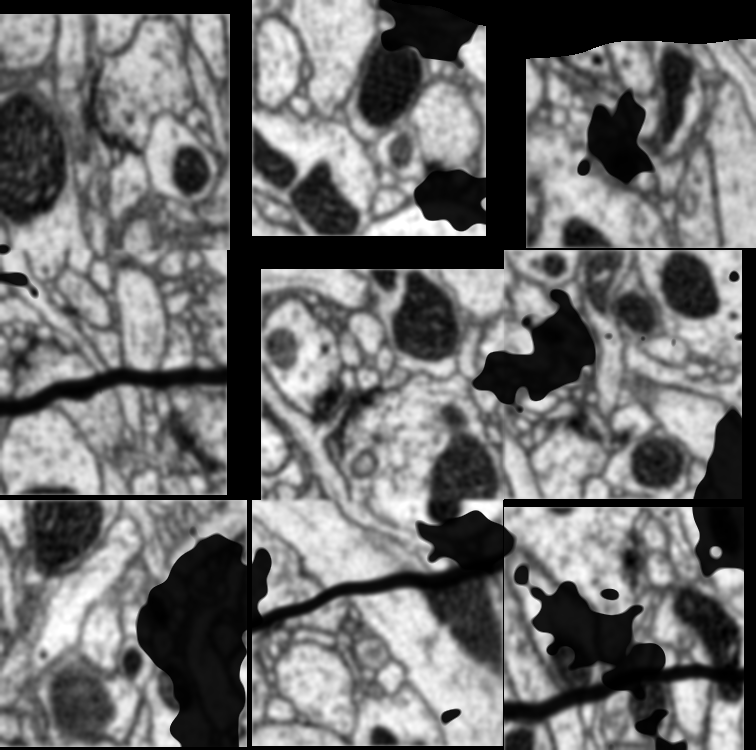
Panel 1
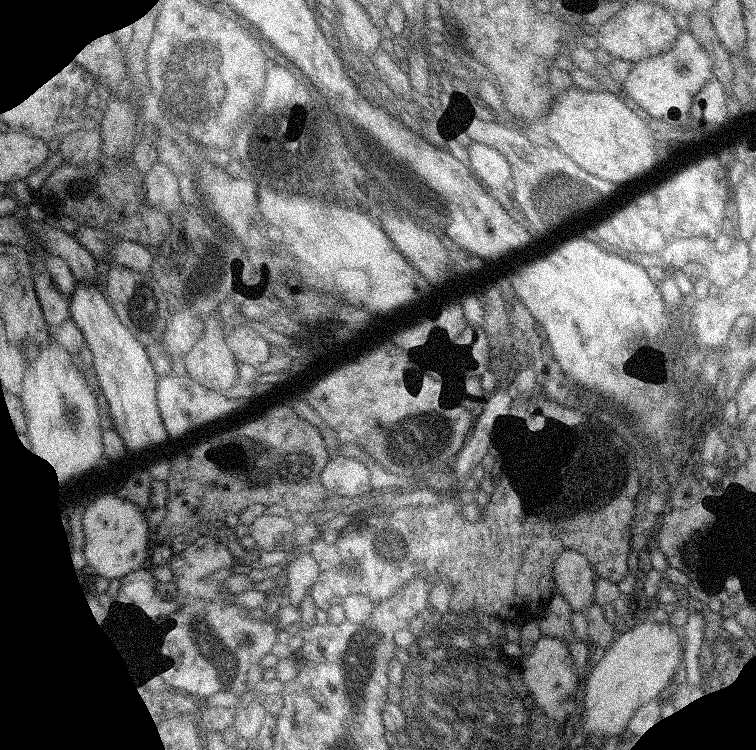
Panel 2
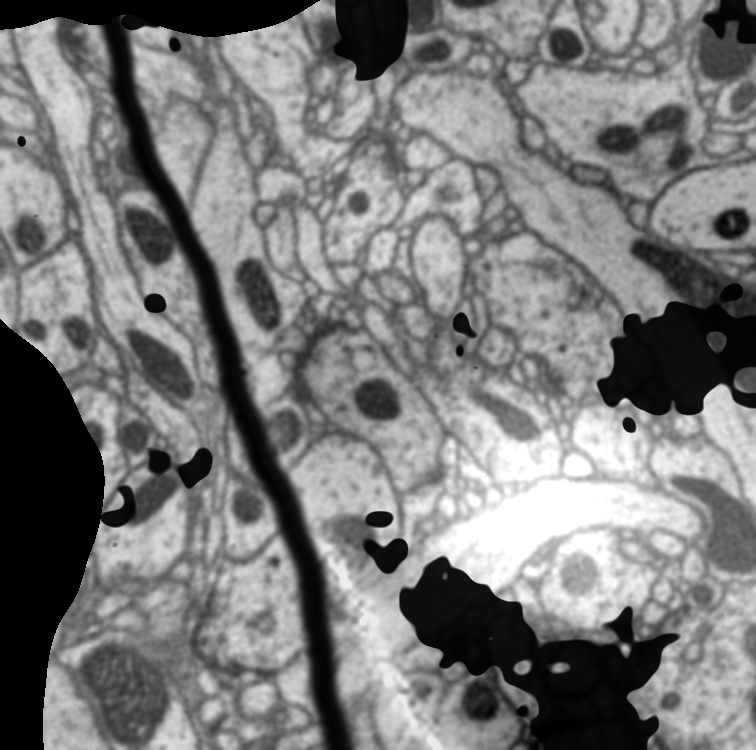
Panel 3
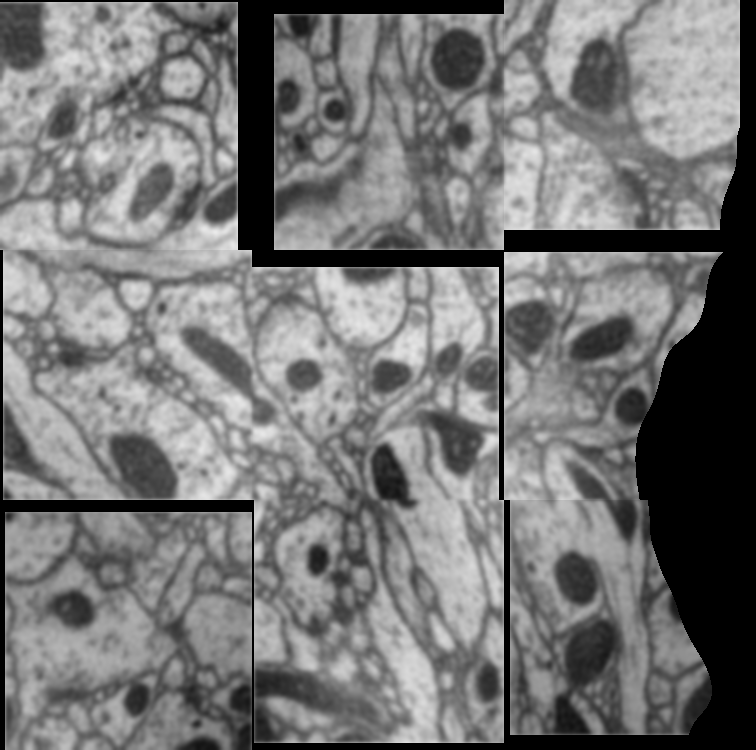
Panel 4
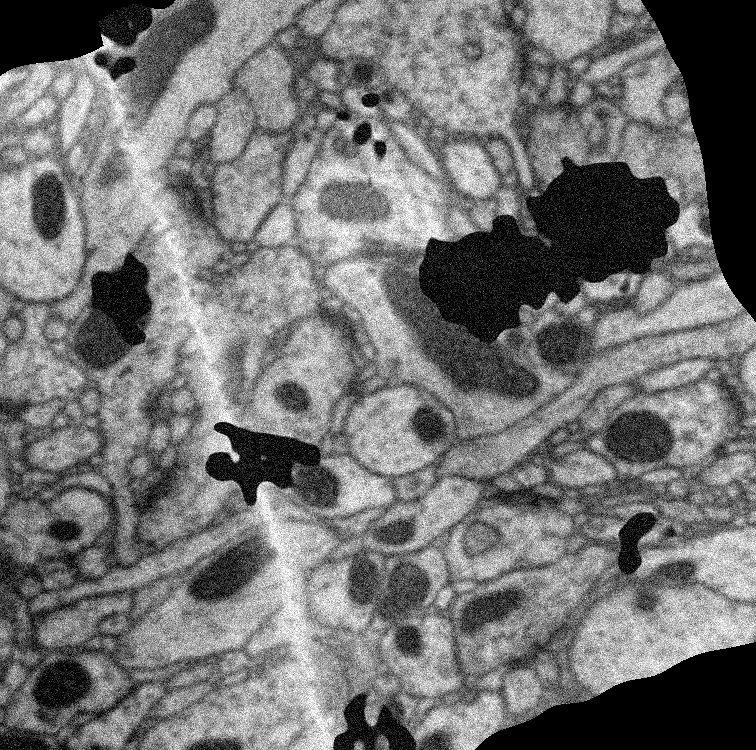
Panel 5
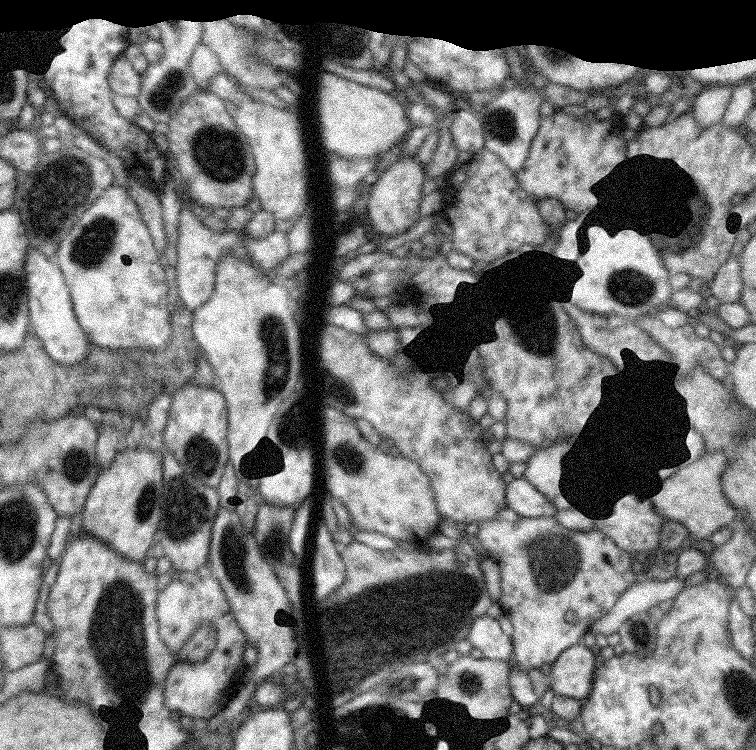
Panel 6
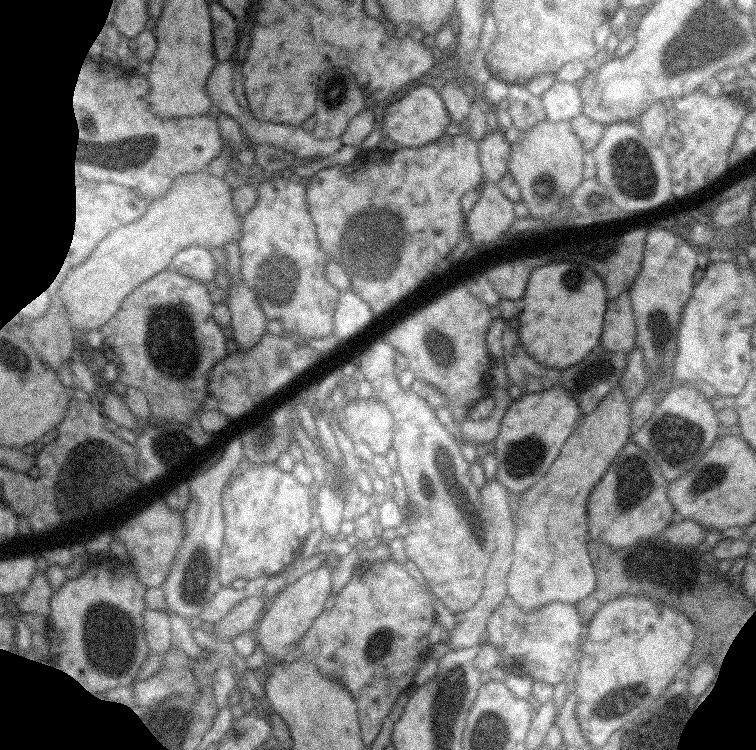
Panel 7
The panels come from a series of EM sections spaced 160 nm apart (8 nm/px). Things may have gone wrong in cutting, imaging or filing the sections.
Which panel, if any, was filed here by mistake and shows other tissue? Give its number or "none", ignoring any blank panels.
2

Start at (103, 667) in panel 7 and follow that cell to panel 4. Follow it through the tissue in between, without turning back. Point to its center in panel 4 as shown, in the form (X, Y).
(47, 743)

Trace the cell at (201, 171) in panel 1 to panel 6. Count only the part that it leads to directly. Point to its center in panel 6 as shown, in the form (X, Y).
(262, 738)

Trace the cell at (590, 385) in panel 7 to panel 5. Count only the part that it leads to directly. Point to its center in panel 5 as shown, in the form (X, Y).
(407, 487)

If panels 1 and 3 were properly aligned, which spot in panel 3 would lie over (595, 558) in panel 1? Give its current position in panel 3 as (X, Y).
(190, 304)

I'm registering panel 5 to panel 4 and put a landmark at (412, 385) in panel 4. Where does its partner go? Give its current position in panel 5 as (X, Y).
(333, 515)

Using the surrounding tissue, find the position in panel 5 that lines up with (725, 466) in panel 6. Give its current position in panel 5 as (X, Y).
(215, 62)

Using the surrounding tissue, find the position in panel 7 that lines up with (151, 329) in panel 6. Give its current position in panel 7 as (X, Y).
(629, 598)

